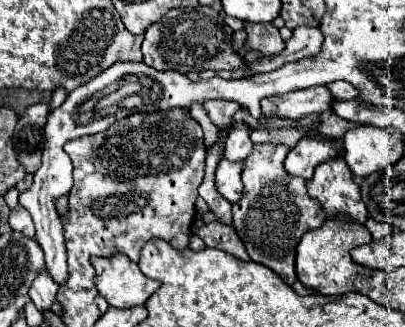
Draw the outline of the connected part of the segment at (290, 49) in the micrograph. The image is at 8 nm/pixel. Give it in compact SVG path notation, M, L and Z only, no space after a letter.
M299 26L293 30L293 36L285 42L285 48L275 56L265 56L259 62L249 62L253 72L273 72L289 62L297 62L301 58L317 56L323 46L323 32L319 26Z

